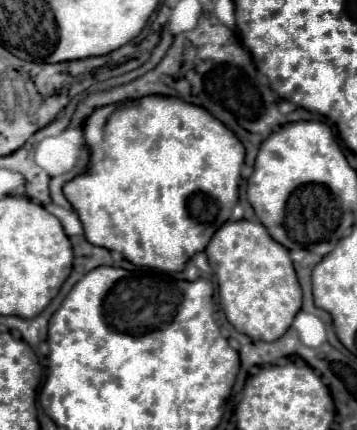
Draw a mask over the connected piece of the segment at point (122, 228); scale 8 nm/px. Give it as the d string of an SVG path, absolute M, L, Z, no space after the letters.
M143 97L139 101L127 101L123 105L107 105L103 109L97 109L85 121L83 133L91 147L91 167L87 173L69 181L63 187L63 191L67 193L67 199L71 201L75 211L79 213L79 219L83 223L85 237L89 243L105 247L109 251L119 251L119 253L123 253L125 259L129 259L131 263L135 263L139 267L153 267L159 271L175 273L175 271L181 271L195 253L203 251L207 247L209 239L213 237L213 233L229 219L231 209L237 203L237 189L239 189L241 165L245 159L245 147L221 121L215 121L215 117L211 117L211 113L207 113L207 109L191 105L191 103L183 103L177 97Z

